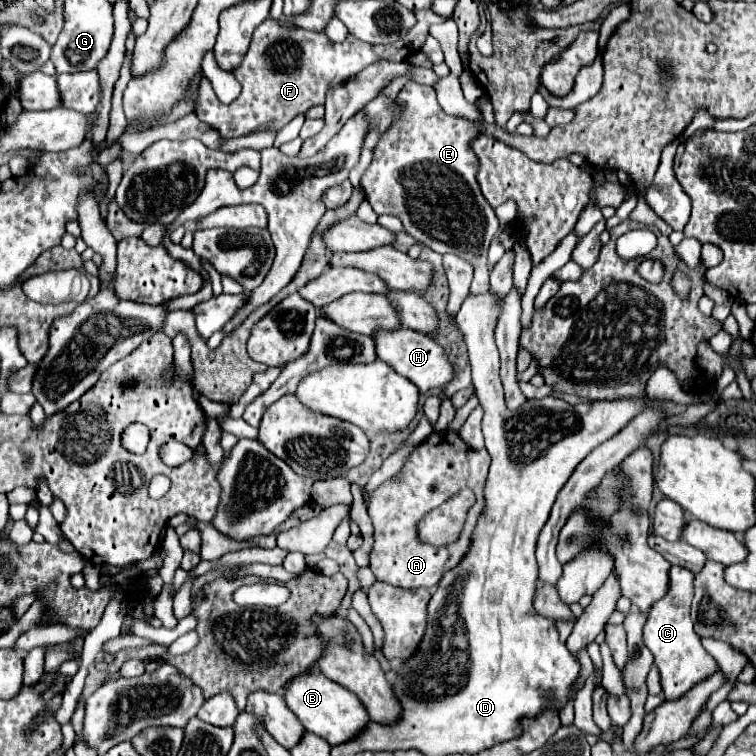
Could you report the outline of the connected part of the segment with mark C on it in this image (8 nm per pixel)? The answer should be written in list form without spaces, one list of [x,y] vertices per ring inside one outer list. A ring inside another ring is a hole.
[[[673,566],[669,594],[649,610],[649,618],[645,624],[645,634],[643,634],[645,646],[655,656],[655,666],[661,672],[663,696],[667,700],[683,698],[683,694],[687,694],[693,686],[697,686],[697,682],[703,682],[705,678],[717,672],[717,662],[701,646],[701,638],[693,630],[693,620],[689,616],[693,600],[693,578],[695,574],[689,572],[687,568]]]

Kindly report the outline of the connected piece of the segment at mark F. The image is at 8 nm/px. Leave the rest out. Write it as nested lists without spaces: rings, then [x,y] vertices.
[[[431,10],[415,12],[415,16],[417,16],[415,28],[411,28],[407,36],[399,40],[399,44],[389,46],[371,46],[353,38],[353,34],[349,34],[343,44],[335,44],[325,34],[309,32],[303,28],[285,30],[279,26],[277,20],[267,18],[261,26],[257,26],[249,52],[245,54],[241,66],[233,72],[243,88],[239,98],[231,104],[221,104],[219,100],[215,100],[211,82],[203,78],[199,88],[199,106],[195,114],[201,122],[215,128],[223,138],[249,136],[261,126],[279,132],[295,114],[307,112],[311,106],[325,104],[325,94],[329,88],[347,82],[369,64],[377,60],[389,60],[389,62],[407,60],[413,52],[421,50],[421,46],[425,44],[425,38],[429,36],[429,26],[447,20],[445,16],[439,16]]]

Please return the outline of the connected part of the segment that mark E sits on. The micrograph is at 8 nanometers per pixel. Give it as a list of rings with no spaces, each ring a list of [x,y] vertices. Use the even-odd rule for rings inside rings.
[[[421,84],[404,86],[397,98],[401,104],[405,104],[405,112],[399,120],[395,120],[391,130],[379,140],[379,144],[373,152],[375,158],[361,180],[365,198],[377,214],[397,216],[403,222],[405,232],[417,244],[427,246],[439,254],[451,252],[451,254],[467,260],[475,270],[471,294],[481,294],[485,290],[489,290],[487,250],[489,250],[491,240],[499,232],[499,220],[495,216],[495,210],[489,206],[489,202],[485,202],[485,196],[481,194],[481,188],[477,182],[479,158],[475,156],[471,142],[481,134],[481,130],[479,130],[479,126],[475,126],[473,122],[469,122],[465,118],[445,114],[441,110],[441,106],[437,104],[436,93],[431,86]]]

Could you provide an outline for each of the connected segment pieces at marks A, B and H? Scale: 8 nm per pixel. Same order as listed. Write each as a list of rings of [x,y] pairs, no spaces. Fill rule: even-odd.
[[[433,432],[429,440],[417,446],[417,450],[409,456],[403,470],[377,486],[369,496],[363,494],[367,504],[367,512],[375,526],[375,556],[371,558],[371,570],[377,580],[389,582],[401,588],[431,588],[437,586],[445,572],[459,566],[461,558],[465,558],[476,522],[485,508],[485,474],[489,470],[489,452],[469,448],[459,434],[455,432]],[[461,488],[471,488],[477,496],[477,502],[470,508],[461,532],[461,540],[449,546],[429,546],[417,540],[417,520],[421,520],[429,510],[441,506]]]
[[[317,670],[311,674],[305,674],[305,676],[293,678],[291,684],[287,686],[285,702],[287,702],[289,710],[297,718],[301,718],[301,724],[307,728],[307,732],[313,732],[313,734],[325,738],[331,746],[339,746],[339,744],[353,740],[371,722],[363,702],[353,692],[349,692],[347,688],[339,686],[337,682],[325,678]]]
[[[399,328],[393,332],[383,332],[383,334],[377,332],[375,344],[377,344],[379,360],[387,362],[395,372],[409,378],[421,392],[443,390],[447,386],[447,382],[451,382],[455,376],[453,364],[447,360],[445,350],[435,340],[431,340],[429,336],[425,336],[421,332],[415,332],[409,328]]]

